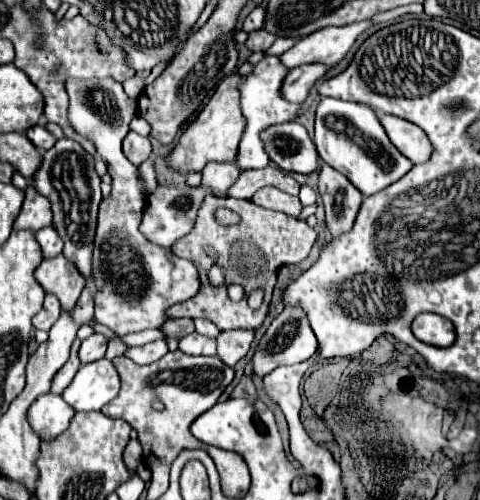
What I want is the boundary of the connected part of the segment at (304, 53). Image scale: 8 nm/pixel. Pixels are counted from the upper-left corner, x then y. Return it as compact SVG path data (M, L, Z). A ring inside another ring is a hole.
M371 21L351 23L343 27L325 27L307 37L301 37L289 51L281 53L279 59L287 69L305 63L335 65L345 57L359 33L363 33L367 27L371 27Z

